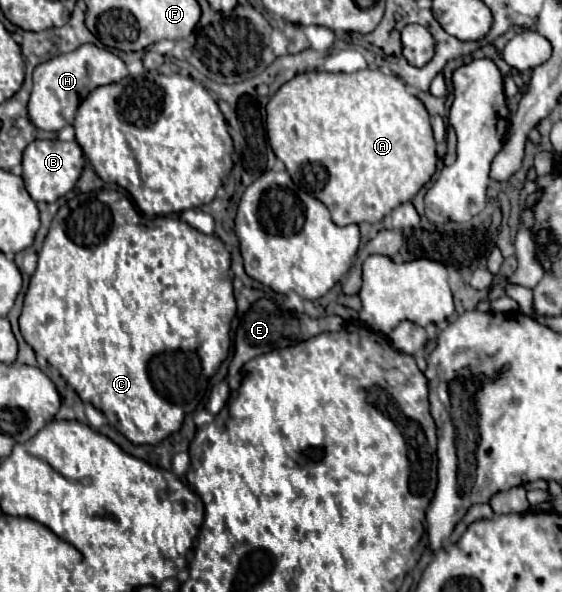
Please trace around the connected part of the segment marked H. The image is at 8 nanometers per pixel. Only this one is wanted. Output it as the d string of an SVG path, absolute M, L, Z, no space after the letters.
M91 43L79 45L75 51L57 55L33 69L33 89L27 101L27 115L31 117L35 127L45 131L59 131L67 125L73 125L77 103L85 99L89 91L99 85L121 81L127 75L127 65L115 53Z

